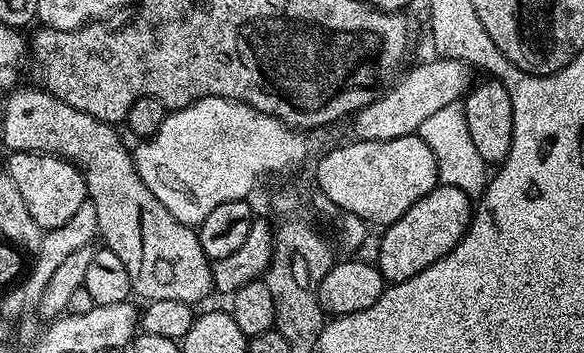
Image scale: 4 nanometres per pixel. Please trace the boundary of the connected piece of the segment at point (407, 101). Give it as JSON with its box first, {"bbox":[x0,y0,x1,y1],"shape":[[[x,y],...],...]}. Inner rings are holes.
{"bbox":[352,57,472,141],"shape":[[[438,57],[433,60],[426,61],[423,65],[414,65],[410,70],[407,68],[385,90],[387,93],[383,97],[382,94],[375,96],[374,100],[353,114],[352,122],[354,121],[354,129],[358,132],[355,133],[357,140],[384,141],[417,134],[420,123],[424,123],[424,119],[428,119],[428,115],[461,102],[465,98],[472,85],[472,80],[470,81],[471,66],[465,65],[463,61],[453,61],[447,57]]]}

